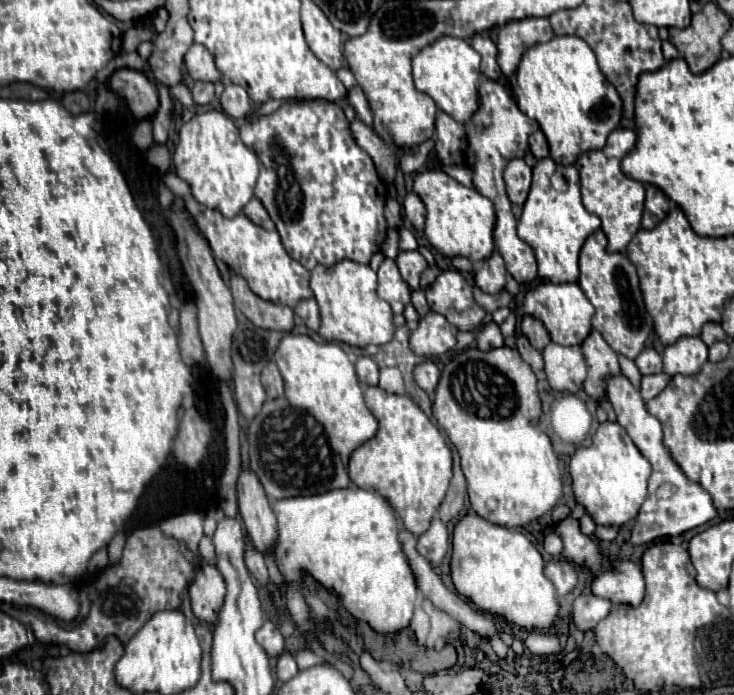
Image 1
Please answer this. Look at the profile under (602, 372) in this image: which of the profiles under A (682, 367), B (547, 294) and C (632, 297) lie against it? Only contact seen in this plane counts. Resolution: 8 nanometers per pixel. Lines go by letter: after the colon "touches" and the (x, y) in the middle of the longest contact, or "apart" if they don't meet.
A: apart
B: touches (585, 337)
C: touches (605, 340)

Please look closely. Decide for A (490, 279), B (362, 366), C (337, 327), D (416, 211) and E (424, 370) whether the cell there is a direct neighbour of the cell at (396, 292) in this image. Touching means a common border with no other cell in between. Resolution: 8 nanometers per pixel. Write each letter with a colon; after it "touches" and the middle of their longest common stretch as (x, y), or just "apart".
A: apart
B: apart
C: touches (380, 296)
D: apart
E: apart

